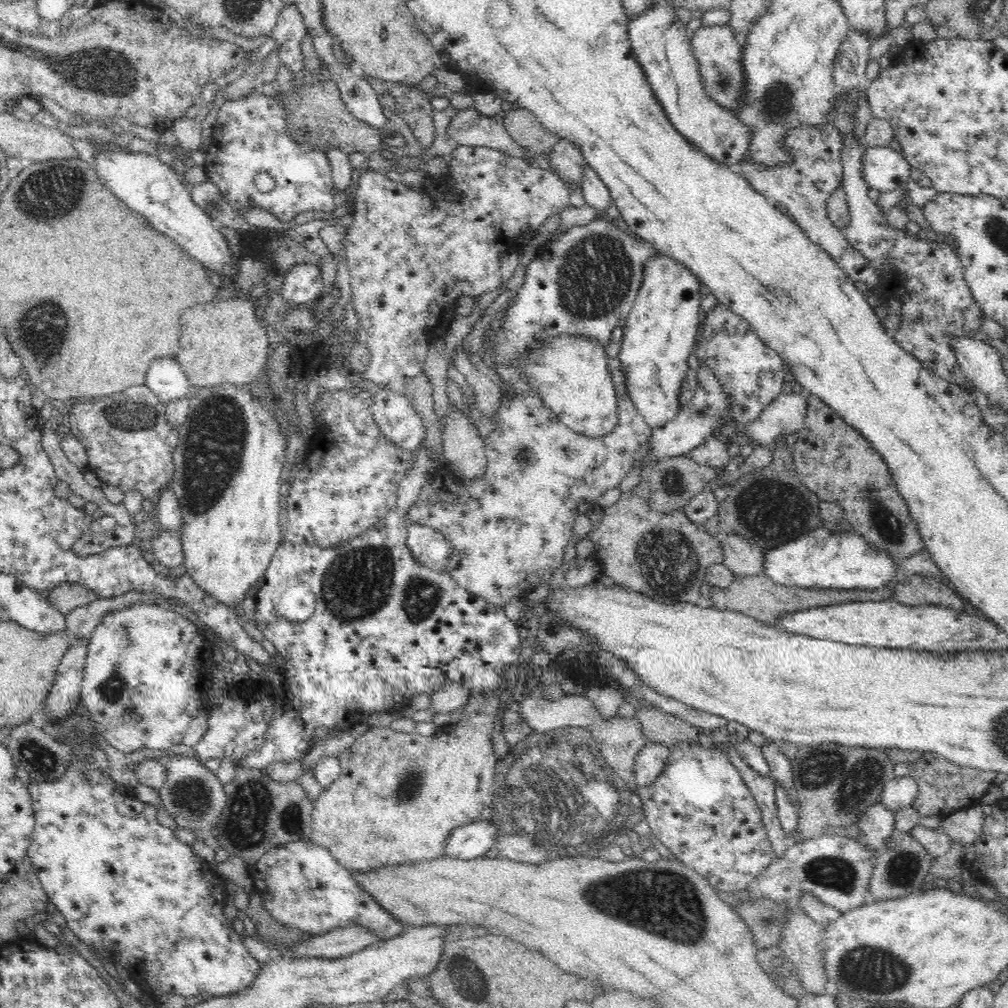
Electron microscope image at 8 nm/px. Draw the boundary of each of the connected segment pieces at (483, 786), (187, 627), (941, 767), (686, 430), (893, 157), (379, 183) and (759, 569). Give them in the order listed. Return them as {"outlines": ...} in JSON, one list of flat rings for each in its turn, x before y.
{"outlines":[[[505,691,492,692,484,695,478,692,472,692,469,701,465,704,460,720,455,725,448,726,444,730,436,730,432,736,422,736,417,732,404,733,390,729,390,727,370,727,364,734,355,738,352,745,337,757,340,761,339,777,326,789,323,789,319,797,313,801,312,811,312,832,310,838,313,843,326,847,332,856,349,870,355,872,370,872,382,866,398,866,406,862,420,862,422,860,436,860,444,856,444,842,448,840,450,832,459,826,474,823,479,820,482,810,490,806,492,802,492,786,494,786,494,769,497,769,498,758,494,755,492,749,492,740,490,733,492,730,499,729,499,717,504,708]],[[138,602,138,604,132,604,128,608,116,611,113,614,108,614,89,638,84,678,81,682,80,704,90,713,90,721,94,725,94,729,114,748,124,753,140,749,168,750,170,747,182,743,183,734,189,727,192,718,200,712,200,709,208,707,210,704,209,694,213,685,212,660,210,660,210,656,204,656,204,650,210,648,211,642,204,636,200,624,191,615,176,607,164,608,157,604,140,604]],[[936,753,922,754,922,758,912,764,908,776,919,786,918,796,911,806,916,808,921,817,938,816,944,818,953,811,966,809,981,804,980,799,996,778,996,771,985,771,956,765]],[[699,361,697,368,697,387,694,398,686,405,681,407,678,414,669,420,664,426,652,429,649,438,650,451,646,454,643,461,648,464,648,460,662,460,674,456,682,456,700,446,708,437,712,437,715,428,720,428,727,420,733,420,729,415,729,398,722,390,721,382,716,378,714,371]],[[888,146,868,147,862,160,862,175,869,188,898,190,915,176,905,156]],[[459,146,453,151,450,166,447,167,446,173,454,180,452,190,446,190,446,200,444,194,432,196,429,189,422,192,410,190,399,182,392,181,385,174,375,172,373,169,360,174,358,185,355,191,355,208,352,212,353,222,347,227,345,238,343,239,343,250,346,261,349,266,351,275,351,303,356,309,356,316,360,319,361,328,366,345,371,352,371,359,368,368,358,376,361,383,374,382,377,385,388,385,391,387,400,387,405,382,412,380,423,372,425,360,427,357,428,347,432,340,443,338,447,326,455,316,457,300,461,296,478,297,485,292,500,288,502,283,502,274,500,273,501,254,508,252,522,252,523,245,519,244,520,238,526,238,526,233,532,231,552,214,558,214,570,205,571,192,556,173,551,170,543,169,532,164,524,158,518,158,506,154,504,151,492,149,486,146]],[[736,533,721,535,723,563,736,576,752,576,763,572,765,550]]]}

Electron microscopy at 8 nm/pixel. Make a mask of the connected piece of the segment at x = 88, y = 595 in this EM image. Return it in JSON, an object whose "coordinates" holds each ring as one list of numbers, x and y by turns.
{"coordinates":[[61,581,61,584,49,590,48,602,61,614,68,615,75,608,94,602,99,596,78,582]]}

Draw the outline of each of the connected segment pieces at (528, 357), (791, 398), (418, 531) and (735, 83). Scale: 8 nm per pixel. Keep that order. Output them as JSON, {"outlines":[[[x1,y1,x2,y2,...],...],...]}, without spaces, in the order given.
{"outlines":[[[562,334,552,338,550,344,540,342,536,348,526,350,522,358,518,358,524,371,526,382,530,383,532,394,538,395,542,402,552,410,562,424,569,426,574,432,585,434,592,438,600,438,610,434,618,424,618,395,609,371,606,349,599,340,588,336,571,336]],[[780,393,762,414,758,420,750,424,737,424,740,430,750,438,750,442,767,445,776,442,778,434,792,434,798,432,804,426,806,418,806,406,808,406,808,394]],[[412,524,407,530,407,538,406,545,416,562,430,570,446,571,453,547,439,530]],[[724,25,700,27,691,38,692,55,697,59,706,93,720,106,732,111,732,114,741,105,741,94,746,84,742,65,743,48,736,42,735,36,736,33]]]}

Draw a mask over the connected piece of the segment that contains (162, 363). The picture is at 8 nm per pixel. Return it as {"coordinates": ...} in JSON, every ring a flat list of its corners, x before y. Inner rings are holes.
{"coordinates":[[174,358,154,360,147,370,145,385,163,403,191,396,188,377]]}

